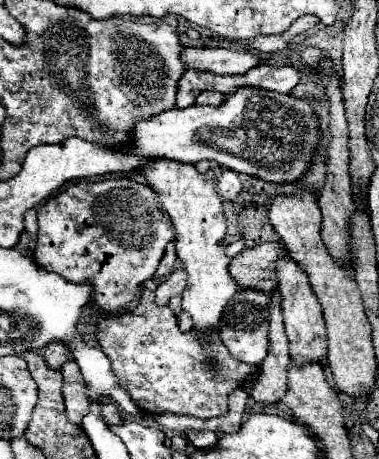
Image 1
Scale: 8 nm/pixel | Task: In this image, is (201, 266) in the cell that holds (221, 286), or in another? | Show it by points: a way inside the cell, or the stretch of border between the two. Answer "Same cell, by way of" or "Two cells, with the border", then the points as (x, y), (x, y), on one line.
Same cell, by way of (214, 272)

